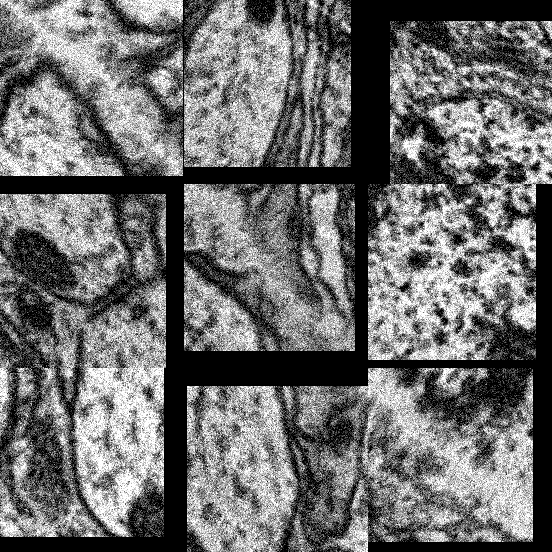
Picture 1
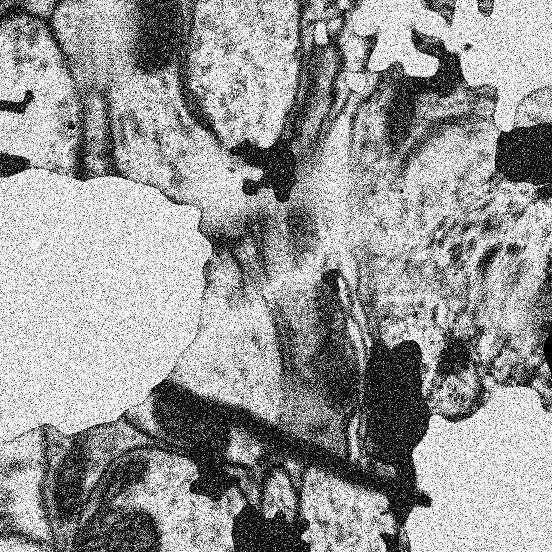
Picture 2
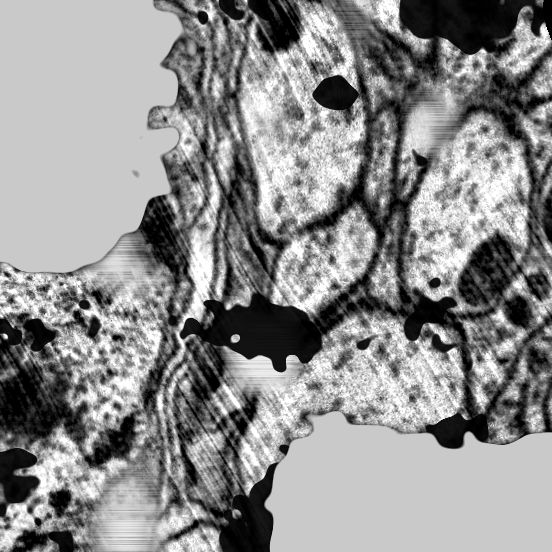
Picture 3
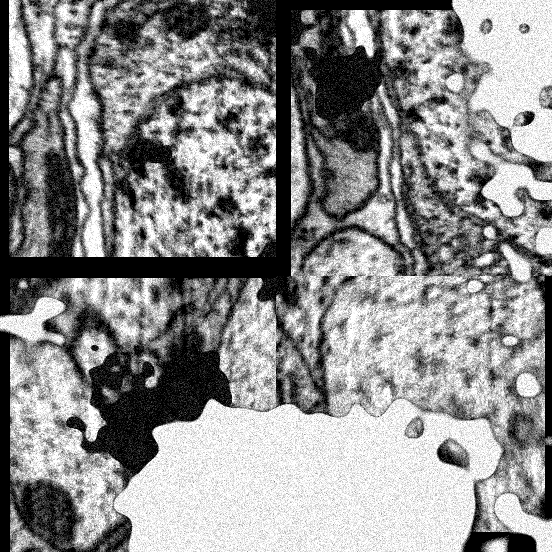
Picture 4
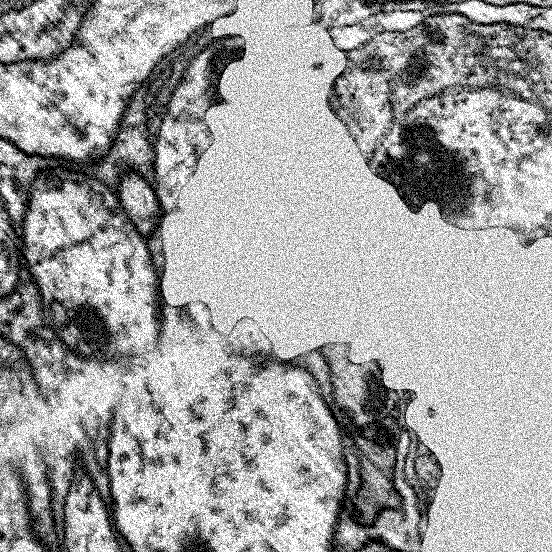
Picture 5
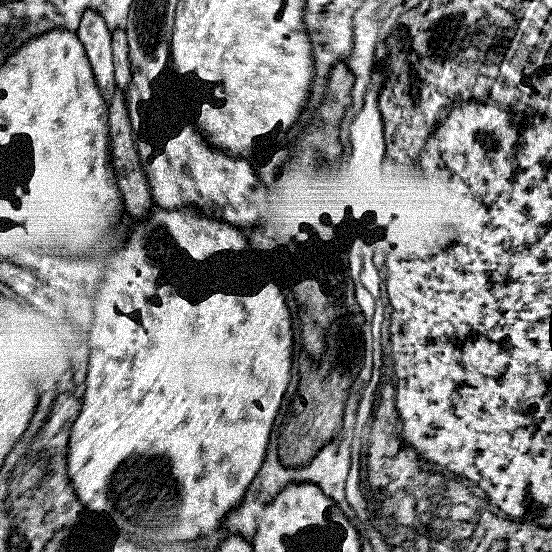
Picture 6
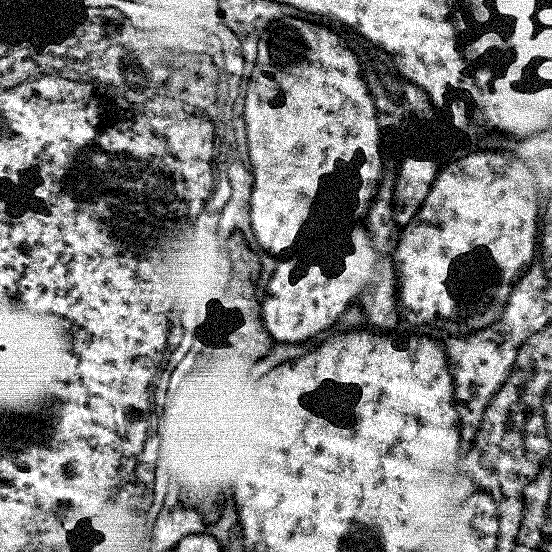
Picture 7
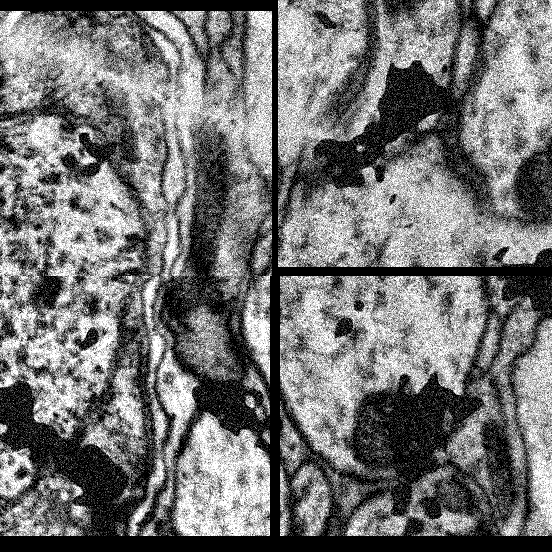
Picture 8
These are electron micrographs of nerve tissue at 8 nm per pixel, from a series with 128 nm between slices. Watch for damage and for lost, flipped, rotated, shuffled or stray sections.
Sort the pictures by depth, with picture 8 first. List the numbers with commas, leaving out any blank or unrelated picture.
8, 2, 6, 4, 1, 3, 7, 5

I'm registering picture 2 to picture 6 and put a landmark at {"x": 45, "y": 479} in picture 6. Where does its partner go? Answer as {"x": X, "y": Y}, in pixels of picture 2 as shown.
{"x": 99, "y": 430}

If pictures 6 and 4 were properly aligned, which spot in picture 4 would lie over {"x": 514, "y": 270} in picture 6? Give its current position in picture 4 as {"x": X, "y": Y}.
{"x": 250, "y": 246}

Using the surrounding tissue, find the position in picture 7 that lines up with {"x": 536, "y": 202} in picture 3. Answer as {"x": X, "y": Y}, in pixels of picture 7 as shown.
{"x": 548, "y": 208}

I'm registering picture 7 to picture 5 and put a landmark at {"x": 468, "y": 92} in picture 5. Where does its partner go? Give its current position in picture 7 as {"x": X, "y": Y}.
{"x": 72, "y": 77}

